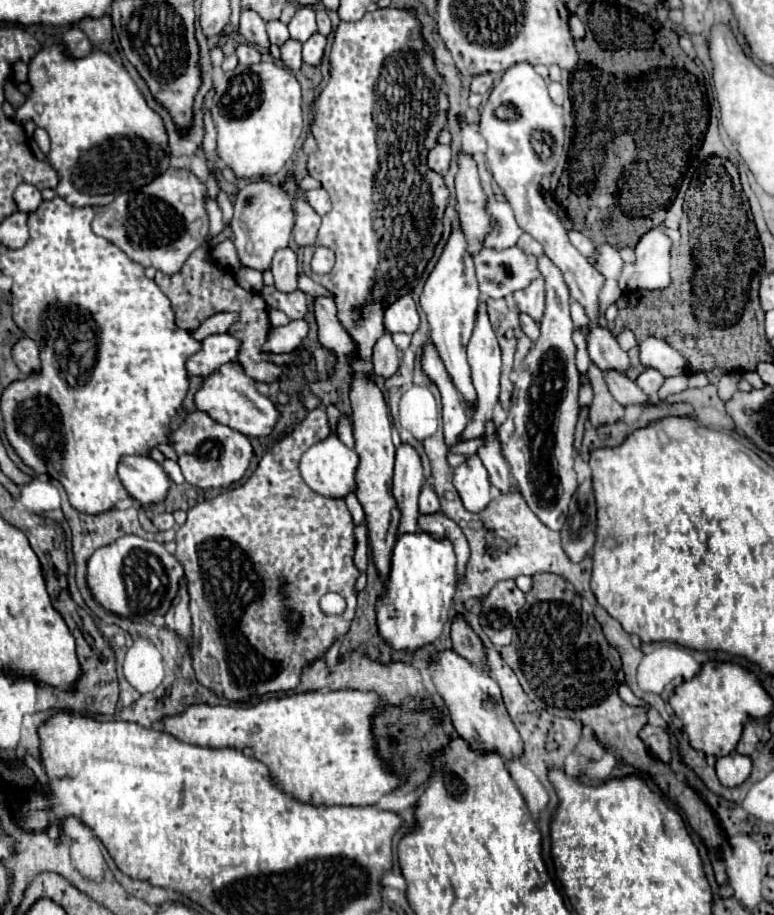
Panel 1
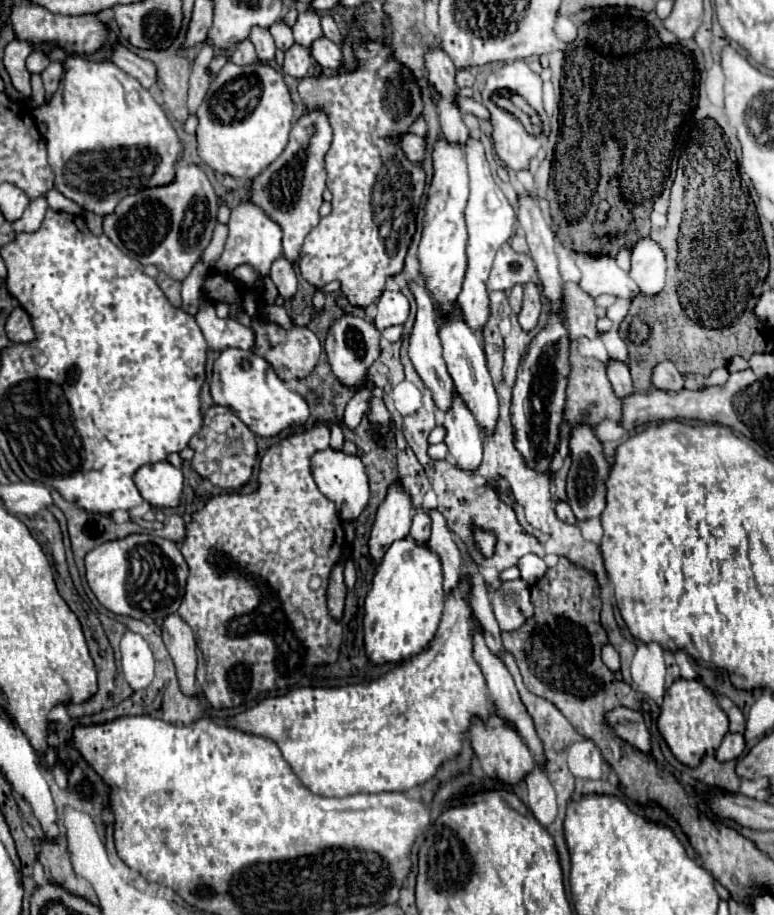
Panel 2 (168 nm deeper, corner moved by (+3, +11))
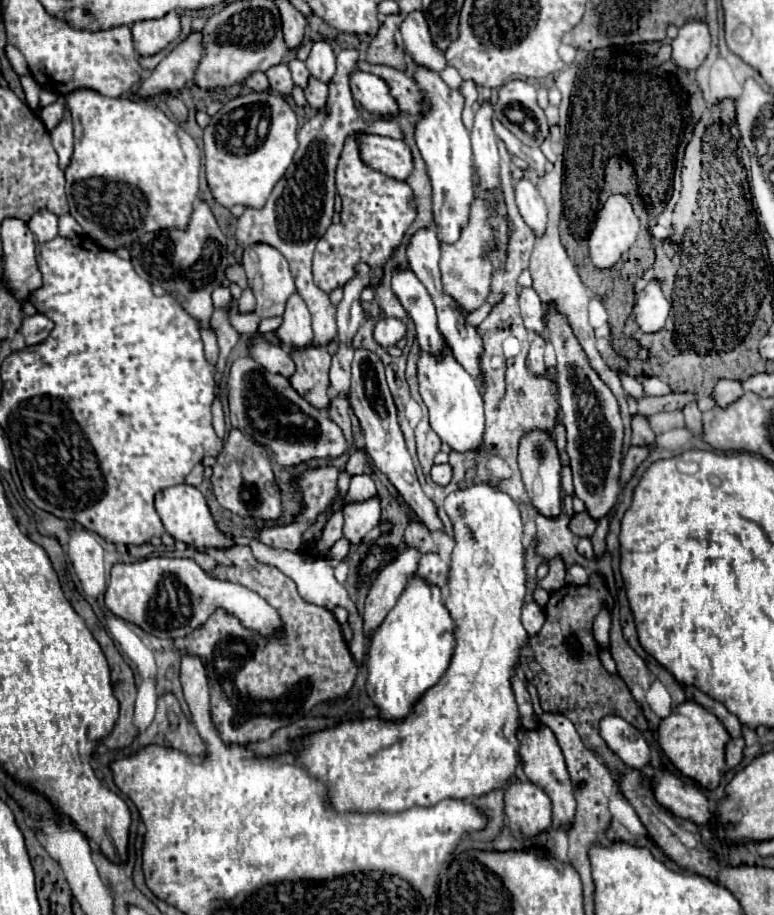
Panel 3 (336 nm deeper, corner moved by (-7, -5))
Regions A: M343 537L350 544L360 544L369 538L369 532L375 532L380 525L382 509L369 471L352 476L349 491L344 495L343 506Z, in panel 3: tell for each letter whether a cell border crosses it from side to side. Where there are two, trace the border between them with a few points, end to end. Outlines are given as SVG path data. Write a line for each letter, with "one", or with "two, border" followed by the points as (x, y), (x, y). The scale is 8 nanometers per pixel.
A: two, border (377, 496), (368, 496), (362, 500), (349, 500), (343, 505)

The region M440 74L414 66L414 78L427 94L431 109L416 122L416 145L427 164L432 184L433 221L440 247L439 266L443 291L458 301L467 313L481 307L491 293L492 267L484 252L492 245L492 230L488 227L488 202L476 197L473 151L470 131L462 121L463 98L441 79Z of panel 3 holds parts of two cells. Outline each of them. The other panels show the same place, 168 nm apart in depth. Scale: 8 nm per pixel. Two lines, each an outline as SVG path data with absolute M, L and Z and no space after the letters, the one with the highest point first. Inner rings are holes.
M414 66L414 78L427 94L431 109L416 122L416 145L427 164L427 173L432 184L433 221L439 244L455 244L469 225L471 206L476 197L473 151L470 131L462 121L463 98L460 90L454 90L441 79L440 74Z
M475 197L471 206L469 225L455 244L440 247L439 266L443 282L443 291L458 301L467 313L481 307L491 293L492 267L484 257L484 252L492 245L492 230L488 227L487 216L490 214L488 202Z

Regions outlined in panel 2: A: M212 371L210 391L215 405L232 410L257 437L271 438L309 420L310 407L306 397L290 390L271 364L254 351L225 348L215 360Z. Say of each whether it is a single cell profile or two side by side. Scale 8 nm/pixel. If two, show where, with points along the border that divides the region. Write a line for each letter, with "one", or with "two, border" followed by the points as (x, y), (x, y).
A: one

